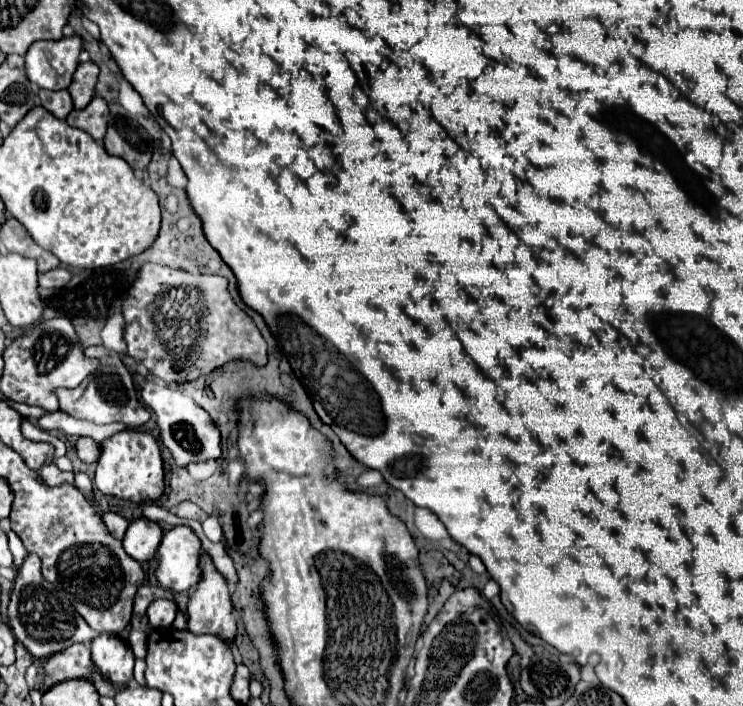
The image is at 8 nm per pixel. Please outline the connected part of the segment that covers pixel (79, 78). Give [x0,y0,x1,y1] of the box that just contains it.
[68,61,98,109]

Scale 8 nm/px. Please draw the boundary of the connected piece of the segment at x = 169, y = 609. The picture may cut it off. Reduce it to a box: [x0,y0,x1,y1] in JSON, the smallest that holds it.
[148,599,178,629]

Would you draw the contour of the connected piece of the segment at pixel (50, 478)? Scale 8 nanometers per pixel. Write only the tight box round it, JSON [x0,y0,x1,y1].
[43,463,74,487]

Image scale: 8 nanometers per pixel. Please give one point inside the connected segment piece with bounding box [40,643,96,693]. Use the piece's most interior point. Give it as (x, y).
(73, 663)

